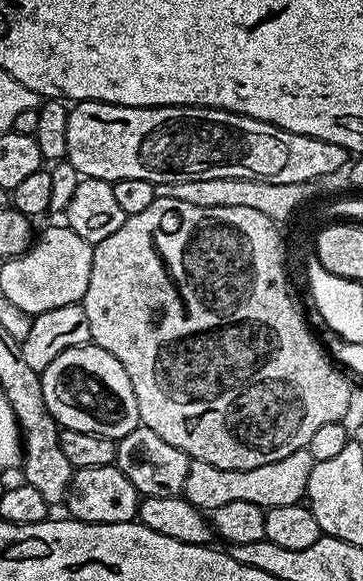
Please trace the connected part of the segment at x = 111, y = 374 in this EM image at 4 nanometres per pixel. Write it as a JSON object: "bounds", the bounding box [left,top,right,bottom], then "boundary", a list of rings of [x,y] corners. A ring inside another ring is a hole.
{"bounds":[40,345,141,440],"boundary":[[[89,345],[66,349],[41,374],[40,384],[46,405],[61,428],[78,429],[78,433],[98,433],[118,440],[141,426],[138,401],[134,401],[134,385],[126,377],[126,369],[106,349]]]}

